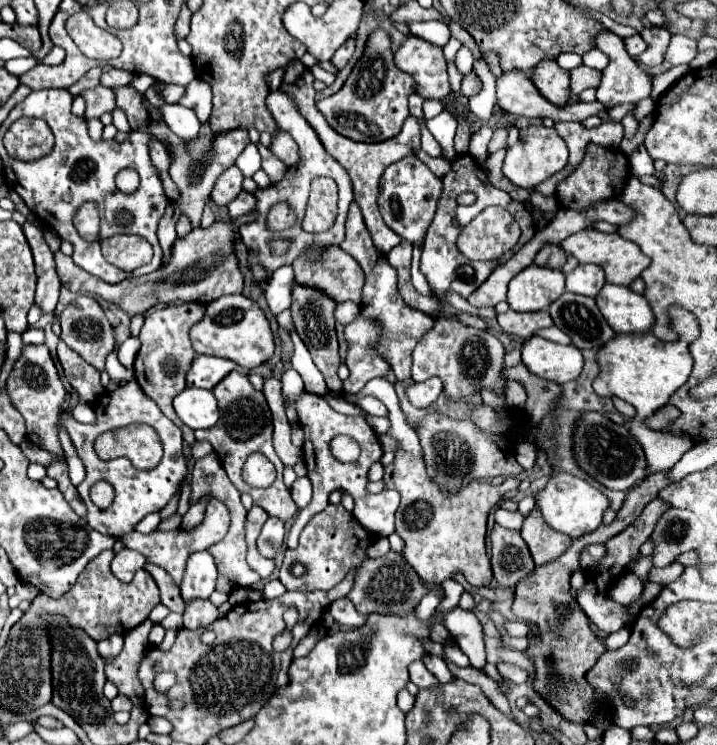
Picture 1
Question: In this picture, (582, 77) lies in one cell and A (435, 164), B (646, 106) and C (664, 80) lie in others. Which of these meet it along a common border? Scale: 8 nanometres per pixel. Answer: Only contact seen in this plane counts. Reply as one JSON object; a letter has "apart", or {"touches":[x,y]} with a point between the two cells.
{"A":"apart","B":"apart","C":"apart"}

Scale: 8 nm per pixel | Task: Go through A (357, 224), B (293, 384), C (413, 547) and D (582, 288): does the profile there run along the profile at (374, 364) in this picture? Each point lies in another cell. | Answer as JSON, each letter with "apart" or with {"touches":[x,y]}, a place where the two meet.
{"A":{"touches":[377,339]},"B":"apart","C":{"touches":[364,385]},"D":"apart"}

